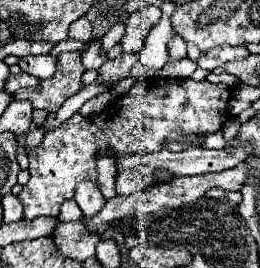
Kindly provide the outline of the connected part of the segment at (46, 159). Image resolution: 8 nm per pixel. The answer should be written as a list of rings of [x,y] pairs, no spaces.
[[[142,78],[136,80],[128,94],[118,96],[110,102],[110,106],[94,116],[82,116],[76,112],[72,118],[68,118],[62,126],[50,130],[38,148],[30,150],[30,180],[18,194],[18,198],[24,204],[24,218],[32,220],[38,216],[58,216],[60,206],[66,200],[74,198],[76,186],[84,180],[92,180],[98,184],[98,170],[96,160],[106,154],[112,156],[114,162],[132,156],[132,154],[148,154],[158,152],[164,148],[166,142],[182,142],[182,144],[202,144],[202,138],[208,134],[218,132],[224,122],[228,120],[228,100],[230,100],[230,86],[226,84],[210,84],[206,80],[194,82],[190,78]]]

